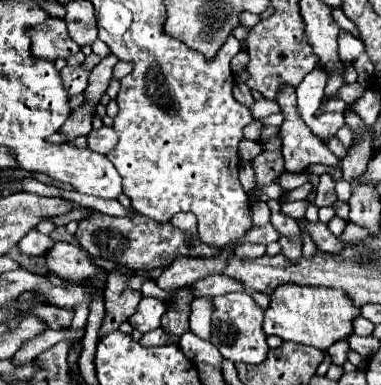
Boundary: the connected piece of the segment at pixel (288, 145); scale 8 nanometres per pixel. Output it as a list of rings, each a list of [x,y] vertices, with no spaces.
[[[281,86],[277,92],[277,104],[285,122],[281,124],[281,140],[283,140],[283,158],[287,172],[301,172],[309,164],[325,164],[337,168],[337,156],[315,138],[309,126],[303,122],[297,110],[297,92],[293,86]]]

